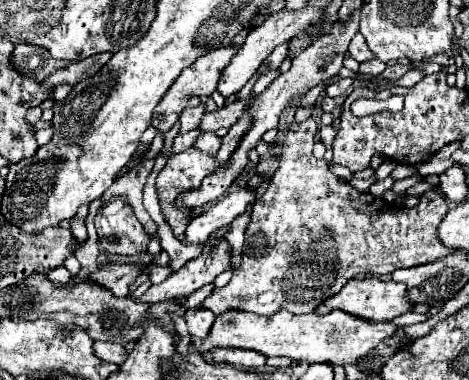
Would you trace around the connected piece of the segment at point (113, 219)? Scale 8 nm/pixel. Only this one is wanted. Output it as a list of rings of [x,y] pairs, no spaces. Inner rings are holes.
[[[115,196],[95,216],[95,228],[105,252],[111,254],[141,254],[147,250],[149,236],[135,218],[125,196]]]

